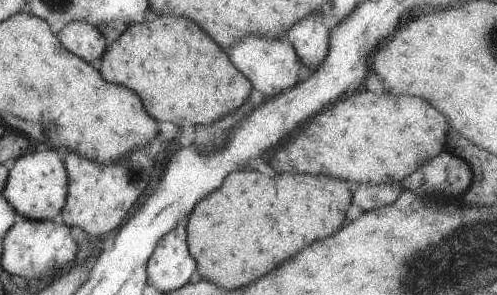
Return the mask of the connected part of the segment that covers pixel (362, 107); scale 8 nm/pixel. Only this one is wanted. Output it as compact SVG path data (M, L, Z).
M362 88L337 100L331 109L325 109L308 119L301 129L297 129L295 137L283 145L283 149L277 149L270 165L285 173L310 176L321 174L338 180L357 181L359 184L395 183L404 180L419 166L446 151L449 130L447 119L425 99L377 95Z

